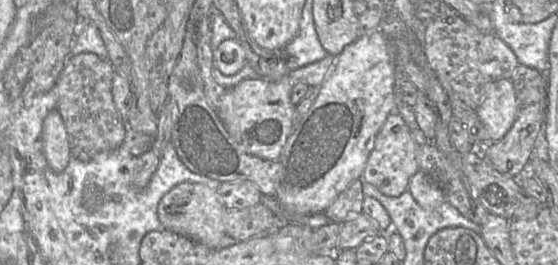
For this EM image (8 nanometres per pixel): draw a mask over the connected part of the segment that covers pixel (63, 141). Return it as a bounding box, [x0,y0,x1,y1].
[43,108,72,172]

